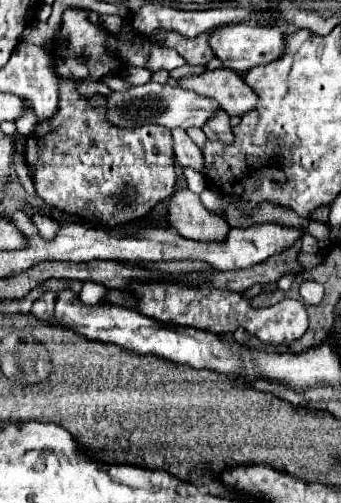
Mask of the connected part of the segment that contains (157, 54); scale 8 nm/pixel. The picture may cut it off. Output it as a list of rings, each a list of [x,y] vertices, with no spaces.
[[[151,45],[149,51],[149,59],[147,59],[147,69],[149,71],[173,71],[177,67],[185,65],[185,59],[181,55],[175,53],[175,49],[167,49],[167,47],[159,47],[159,45]]]

